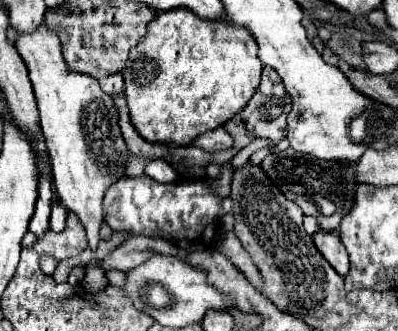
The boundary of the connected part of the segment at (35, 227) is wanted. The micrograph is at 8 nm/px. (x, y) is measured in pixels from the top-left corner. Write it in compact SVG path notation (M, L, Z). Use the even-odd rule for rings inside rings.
M37 156L37 164L39 164L39 170L41 170L41 186L39 186L39 198L37 198L37 210L31 218L31 224L29 224L29 232L33 232L37 236L37 240L43 238L45 230L49 230L49 216L51 216L51 198L53 198L53 192L51 192L51 180L47 178L45 174L45 166L41 162L41 158Z

